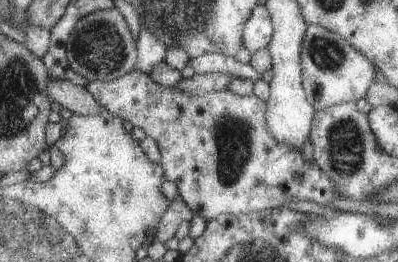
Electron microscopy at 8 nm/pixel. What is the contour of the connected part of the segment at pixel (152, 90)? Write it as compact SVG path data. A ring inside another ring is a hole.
M137 70L111 81L91 81L85 88L104 110L129 122L133 127L143 129L147 137L157 144L159 164L167 181L177 185L180 200L206 222L223 214L239 215L275 209L295 201L328 205L334 198L341 197L337 182L327 177L314 163L305 162L301 149L291 149L290 145L274 140L269 128L265 128L265 102L261 102L253 93L238 96L224 89L202 96L191 95L176 87L156 84L149 73Z

